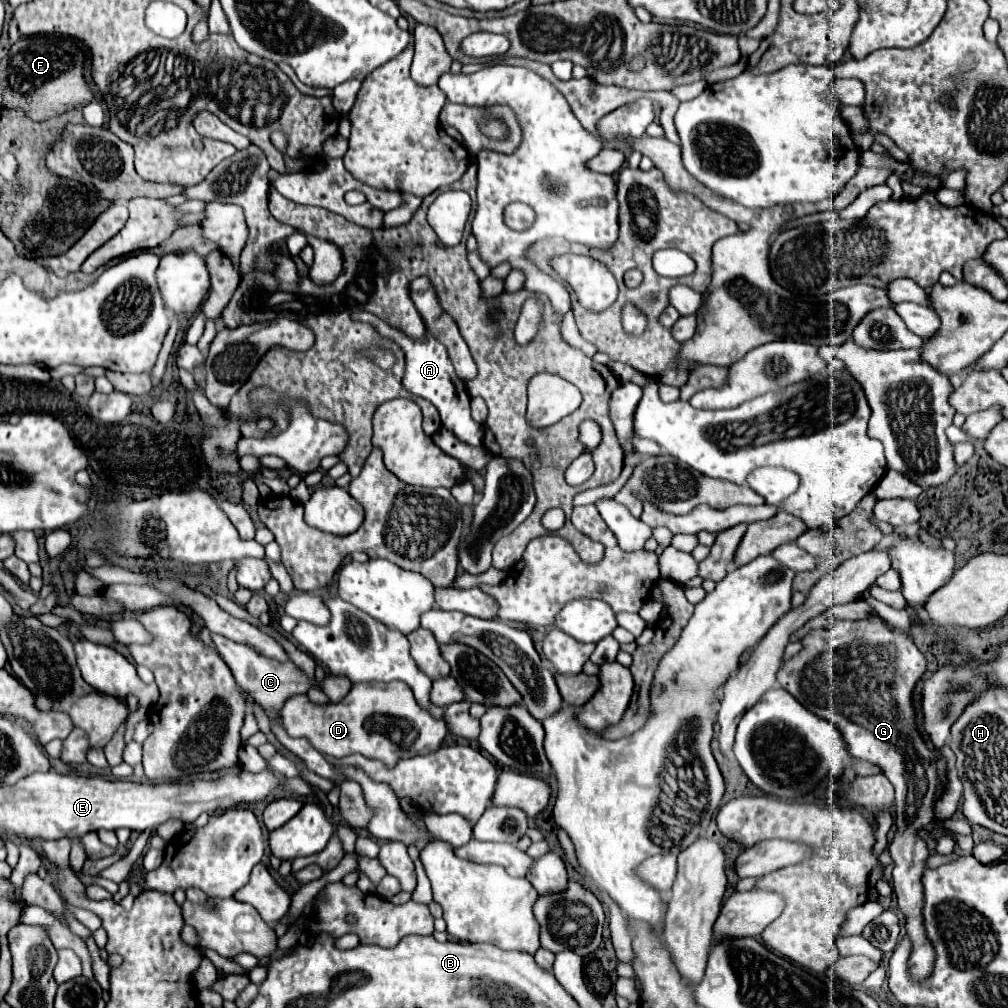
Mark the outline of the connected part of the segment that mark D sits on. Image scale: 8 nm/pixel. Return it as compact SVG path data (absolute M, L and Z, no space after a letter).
M364 682L354 684L340 702L314 704L306 694L288 698L280 710L280 722L290 736L306 738L318 752L330 756L362 754L394 768L398 760L430 754L444 742L448 728L432 718L414 698L404 682Z

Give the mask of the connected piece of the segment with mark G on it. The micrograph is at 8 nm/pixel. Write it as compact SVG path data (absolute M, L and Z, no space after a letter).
M880 616L858 622L840 620L828 630L812 630L800 642L802 650L786 660L776 674L780 686L806 710L836 726L846 750L858 760L876 764L896 790L896 836L888 846L896 864L892 886L906 916L906 934L914 942L912 974L924 978L932 970L934 950L920 920L920 874L926 868L928 848L916 832L934 820L936 768L932 768L932 750L916 730L912 690L926 670L926 658L908 636L892 632Z

